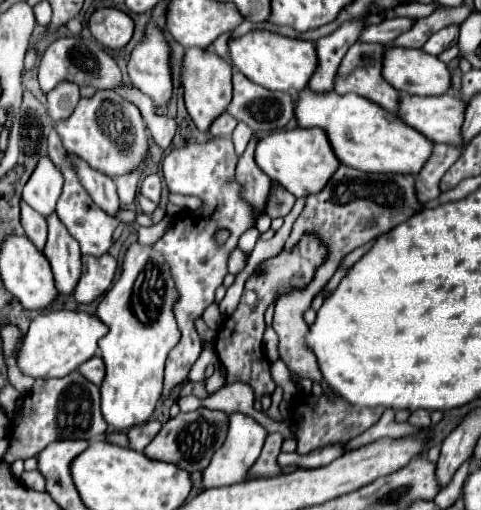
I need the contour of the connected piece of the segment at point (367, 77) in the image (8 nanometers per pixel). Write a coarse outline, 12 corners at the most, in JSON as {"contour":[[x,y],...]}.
{"contour":[[355,43],[335,91],[399,111],[401,93],[383,79],[381,43]]}

